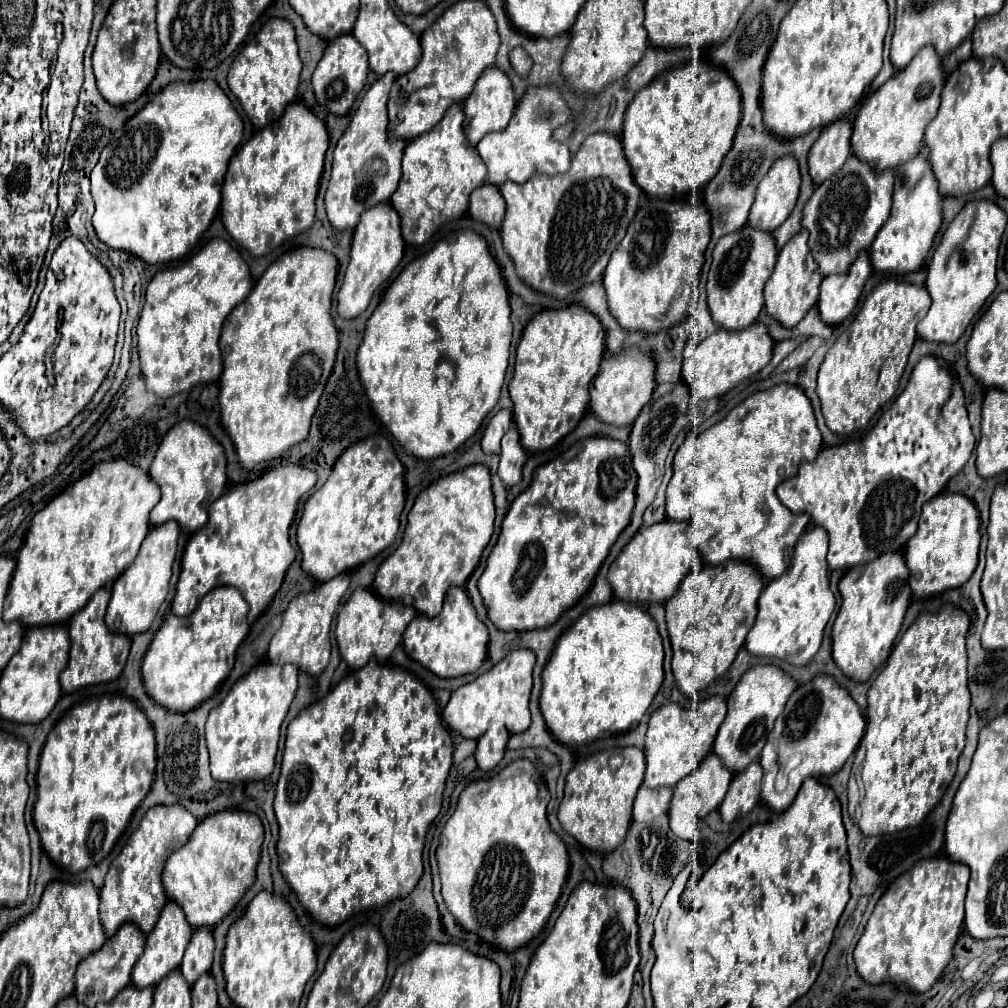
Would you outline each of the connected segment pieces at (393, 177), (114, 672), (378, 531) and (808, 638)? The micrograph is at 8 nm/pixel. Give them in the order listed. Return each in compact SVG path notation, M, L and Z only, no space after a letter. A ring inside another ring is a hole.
M385 73L383 77L379 77L371 89L365 93L365 97L361 99L347 131L343 133L343 137L339 139L337 147L335 147L335 155L333 155L333 171L331 171L331 181L325 193L325 209L327 209L327 217L331 221L331 225L335 229L355 229L359 215L377 205L377 203L385 203L389 201L389 197L393 195L393 191L397 189L399 177L401 177L401 155L405 149L405 141L401 139L391 139L389 137L389 117L387 117L387 99L389 99L389 91L393 87L395 81L395 73ZM371 157L381 157L389 171L387 175L383 175L381 179L365 179L365 163Z
M109 587L99 589L83 607L83 611L77 611L69 623L69 635L71 635L71 653L67 669L61 673L61 689L65 693L73 693L81 687L113 681L119 677L119 673L125 667L131 639L121 633L113 633L105 625L105 611L109 603Z
M369 437L348 447L333 465L329 479L305 503L303 517L297 525L297 543L303 555L301 567L319 581L333 579L361 563L373 559L387 549L399 531L399 517L405 505L405 467L395 455L389 441L383 437Z
M809 525L795 545L793 559L779 579L771 579L757 601L759 613L751 627L745 647L751 655L777 657L793 665L807 665L821 647L823 629L835 609L835 597L829 589L829 571L825 563L829 539L827 531Z

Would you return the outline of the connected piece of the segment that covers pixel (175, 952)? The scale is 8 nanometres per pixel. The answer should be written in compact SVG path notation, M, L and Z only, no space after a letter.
M167 901L167 905L163 907L159 921L155 925L155 929L147 935L147 947L143 953L143 959L139 959L139 963L135 963L135 971L131 975L131 981L135 987L149 987L149 985L157 985L159 979L163 979L163 975L167 975L169 971L177 969L181 965L183 953L187 943L191 941L193 935L193 927L187 923L183 909L179 907L179 903L175 901Z

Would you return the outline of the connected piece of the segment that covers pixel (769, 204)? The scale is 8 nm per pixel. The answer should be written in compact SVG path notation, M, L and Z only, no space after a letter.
M793 155L779 157L757 187L757 197L749 213L749 225L773 231L793 211L799 195L801 175Z

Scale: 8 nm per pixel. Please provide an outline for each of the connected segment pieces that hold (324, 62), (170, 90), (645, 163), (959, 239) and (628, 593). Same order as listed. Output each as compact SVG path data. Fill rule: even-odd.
M351 33L339 35L333 41L329 41L313 73L313 89L315 89L315 97L319 105L323 105L333 115L347 115L357 95L365 87L367 71L369 71L367 53Z
M213 79L169 83L115 131L91 171L91 195L95 201L93 227L97 237L111 249L133 253L145 263L167 263L183 257L219 211L227 163L239 147L241 137L243 121Z
M698 59L679 67L667 69L655 77L643 91L635 95L627 115L623 117L623 153L631 167L635 183L651 197L671 199L685 191L699 191L719 171L719 165L733 145L737 125L741 121L741 95L735 81L723 67Z
M969 201L945 231L935 249L925 287L933 299L927 317L917 325L917 335L925 341L955 343L973 317L981 311L989 295L997 287L997 251L1007 225L1007 215L993 201Z
M665 519L651 527L641 527L635 537L623 547L621 555L609 567L609 583L617 599L631 603L665 603L677 591L681 579L693 569L693 563L700 557L698 552L701 533L691 523Z

